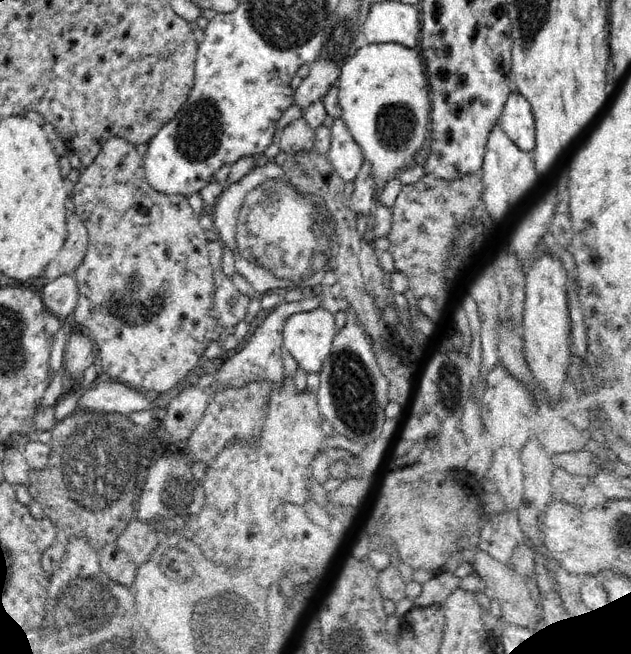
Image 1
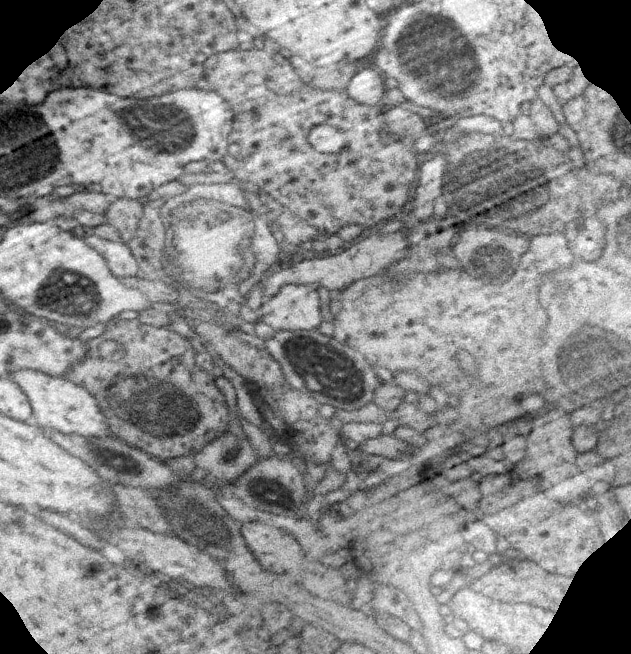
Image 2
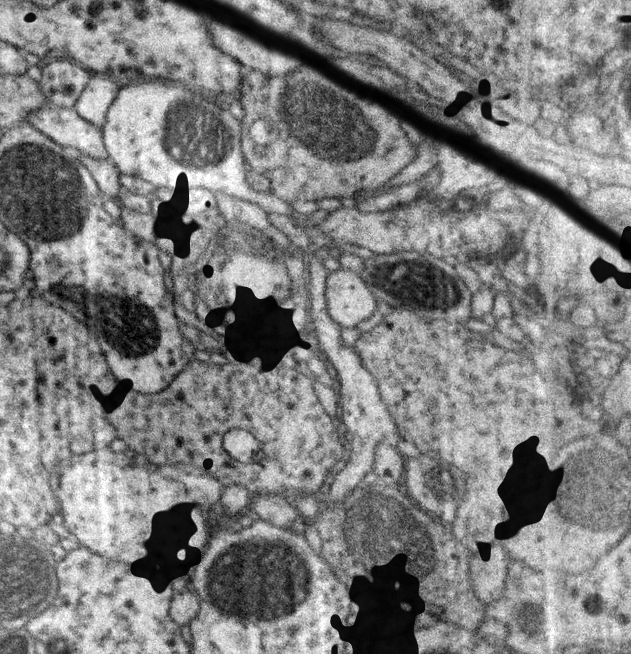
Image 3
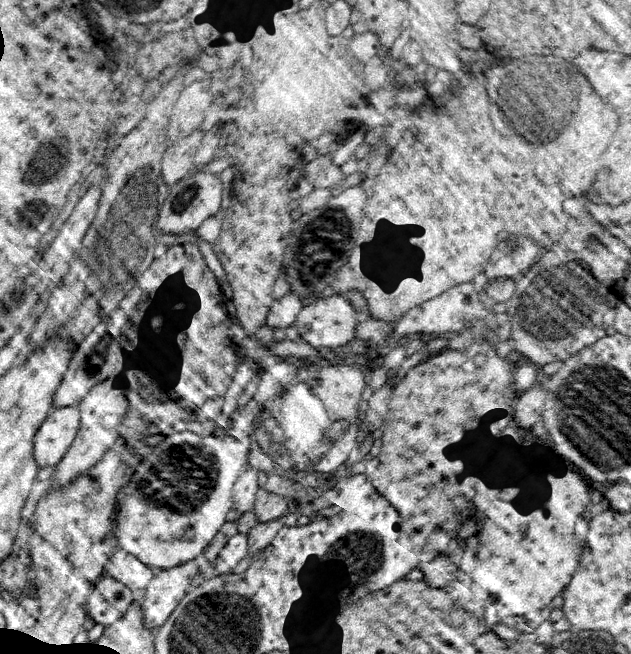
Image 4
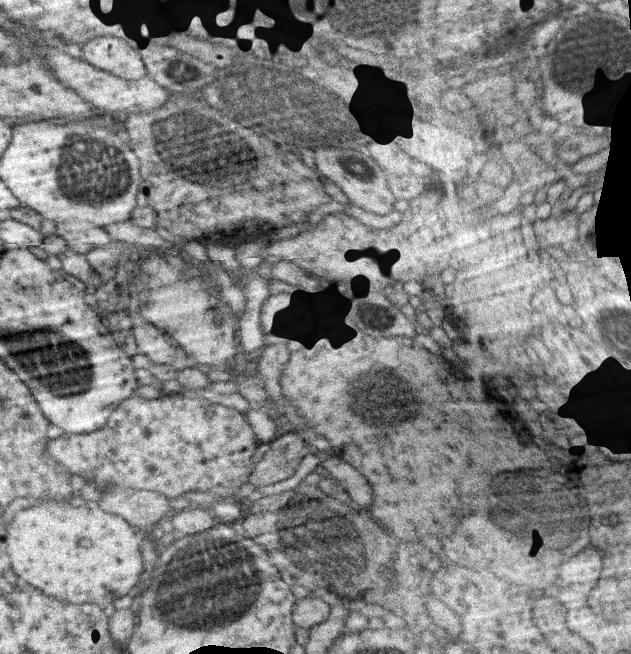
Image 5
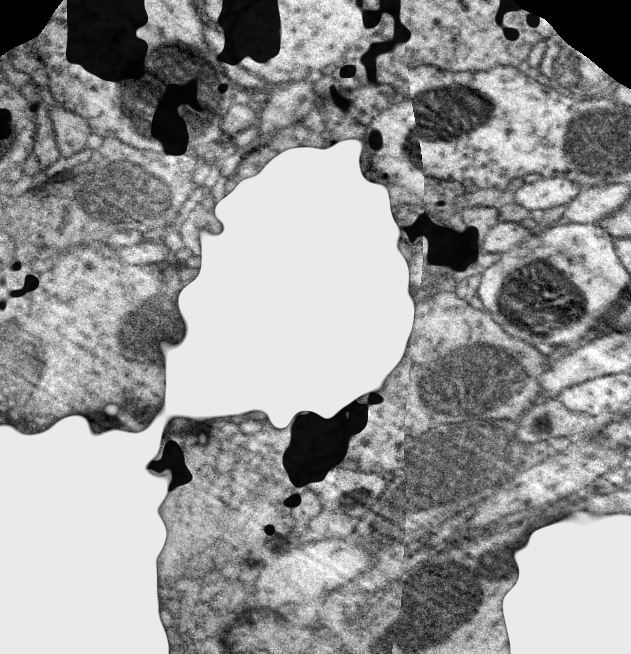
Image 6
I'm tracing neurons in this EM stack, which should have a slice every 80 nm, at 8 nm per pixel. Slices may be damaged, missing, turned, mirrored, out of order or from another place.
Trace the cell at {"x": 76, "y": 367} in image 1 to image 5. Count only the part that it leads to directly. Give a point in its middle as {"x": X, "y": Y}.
{"x": 189, "y": 523}

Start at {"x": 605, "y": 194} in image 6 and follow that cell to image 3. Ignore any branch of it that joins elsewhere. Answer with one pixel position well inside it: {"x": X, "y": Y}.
{"x": 62, "y": 126}

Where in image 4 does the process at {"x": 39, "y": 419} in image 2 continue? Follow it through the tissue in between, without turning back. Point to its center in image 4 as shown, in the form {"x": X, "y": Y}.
{"x": 106, "y": 405}

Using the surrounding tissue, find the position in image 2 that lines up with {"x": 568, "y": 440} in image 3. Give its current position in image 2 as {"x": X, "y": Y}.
{"x": 543, "y": 376}

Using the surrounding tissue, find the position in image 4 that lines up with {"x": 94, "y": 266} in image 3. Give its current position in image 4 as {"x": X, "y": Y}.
{"x": 290, "y": 588}

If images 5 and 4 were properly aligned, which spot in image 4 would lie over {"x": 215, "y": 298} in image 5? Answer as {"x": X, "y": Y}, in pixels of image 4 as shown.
{"x": 299, "y": 383}

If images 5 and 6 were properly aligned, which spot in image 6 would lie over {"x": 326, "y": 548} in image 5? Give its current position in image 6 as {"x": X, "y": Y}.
{"x": 108, "y": 189}

